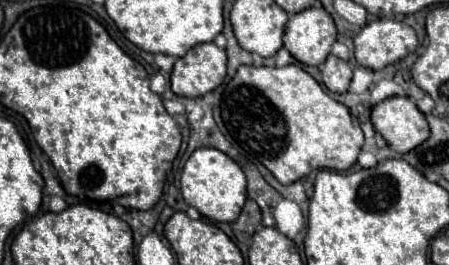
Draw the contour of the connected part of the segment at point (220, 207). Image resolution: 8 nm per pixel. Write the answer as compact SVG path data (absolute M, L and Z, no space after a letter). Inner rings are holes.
M202 147L196 149L184 169L182 169L182 197L188 205L196 207L204 217L218 221L218 223L232 223L238 215L240 209L246 201L246 175L240 169L240 165L236 161L232 161L228 155L224 155L218 149L210 149L210 147Z

